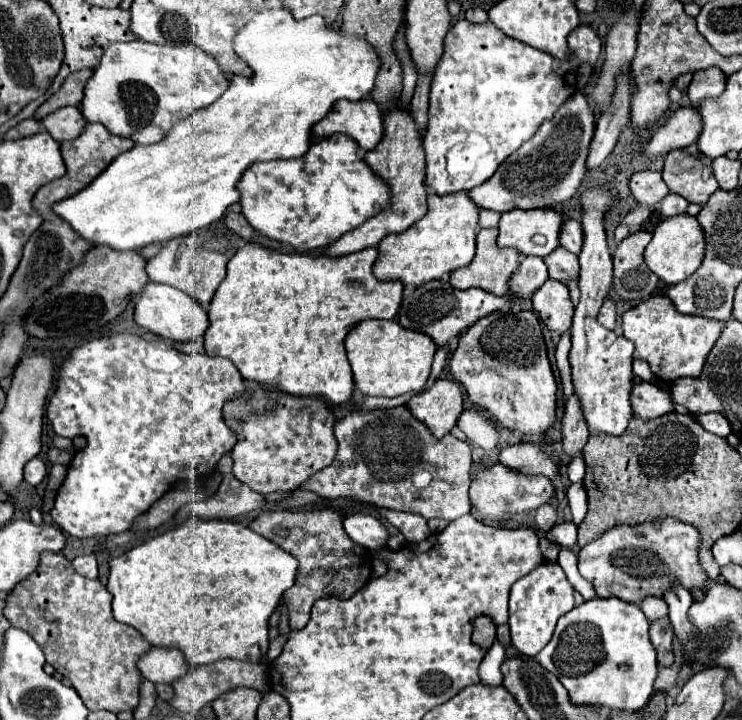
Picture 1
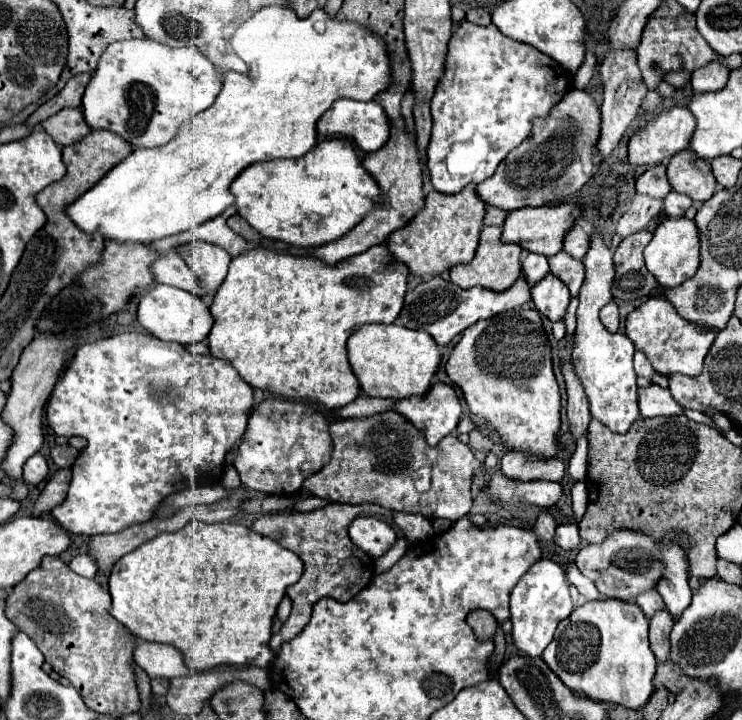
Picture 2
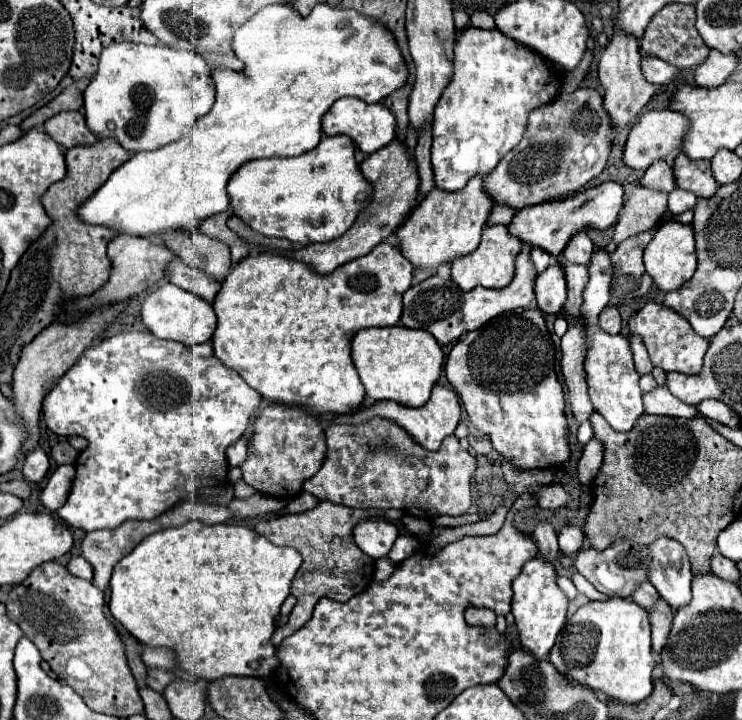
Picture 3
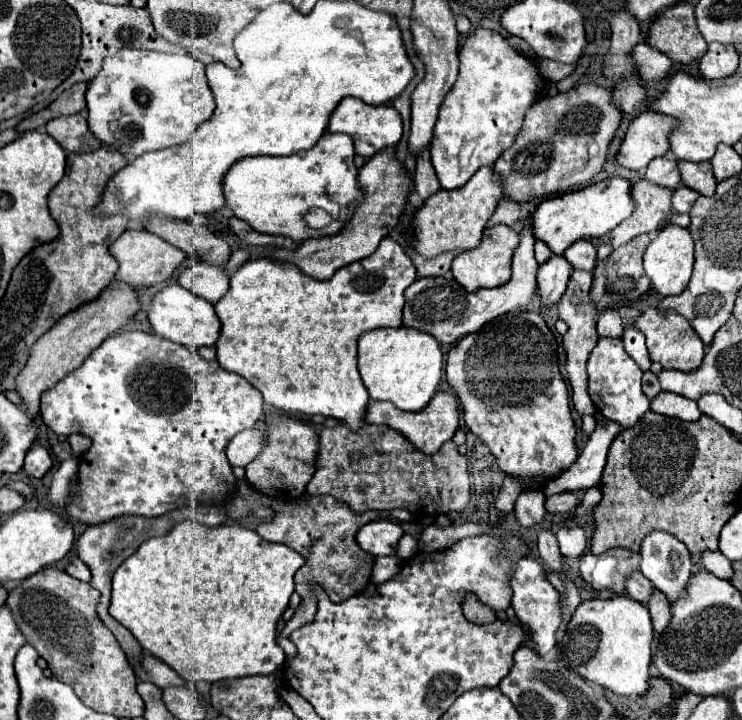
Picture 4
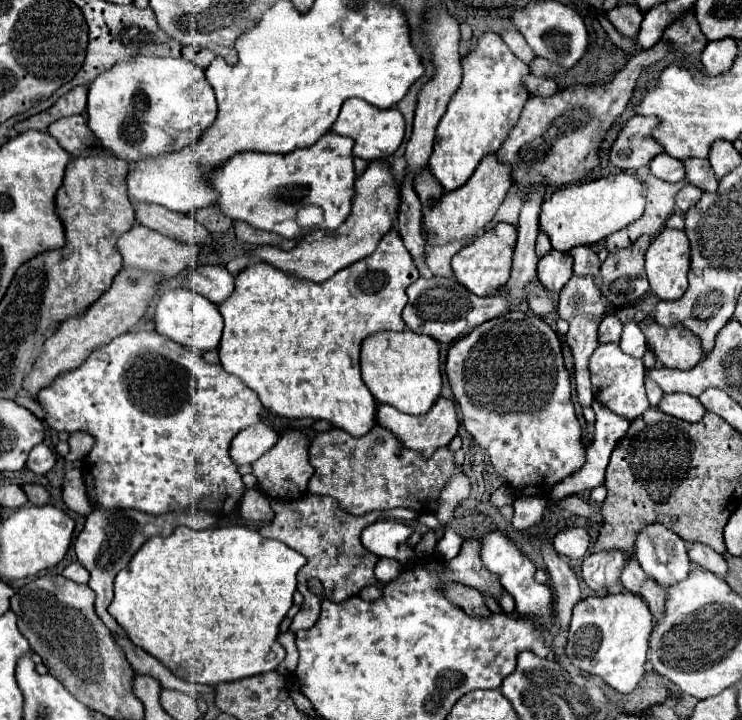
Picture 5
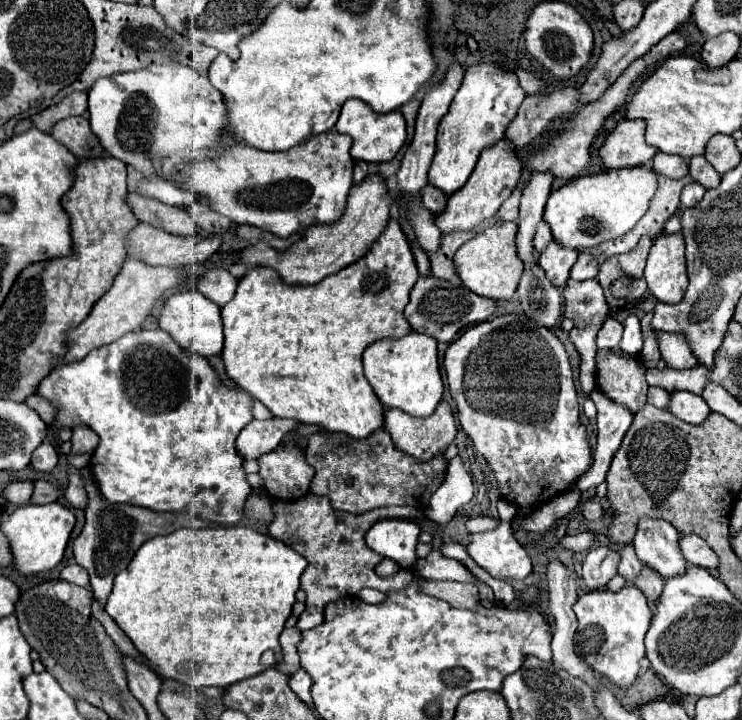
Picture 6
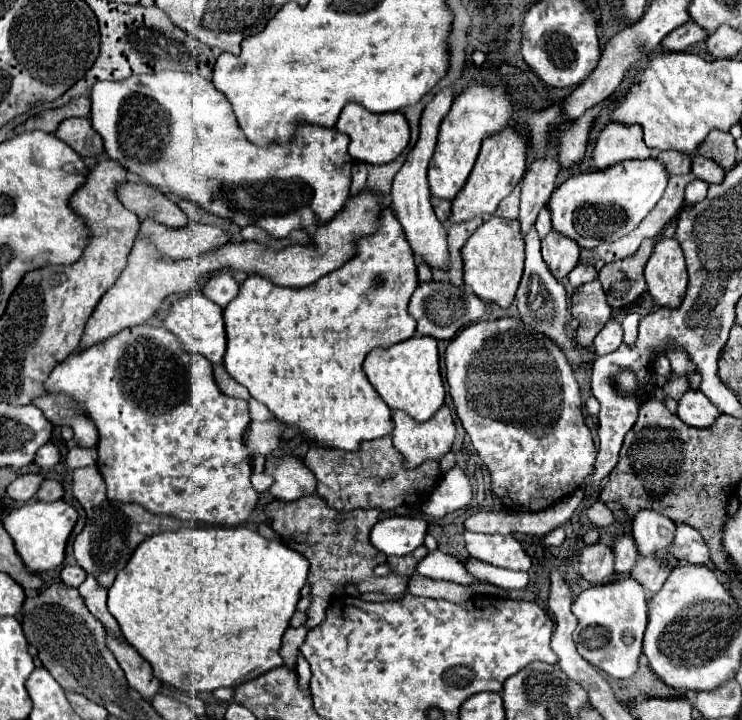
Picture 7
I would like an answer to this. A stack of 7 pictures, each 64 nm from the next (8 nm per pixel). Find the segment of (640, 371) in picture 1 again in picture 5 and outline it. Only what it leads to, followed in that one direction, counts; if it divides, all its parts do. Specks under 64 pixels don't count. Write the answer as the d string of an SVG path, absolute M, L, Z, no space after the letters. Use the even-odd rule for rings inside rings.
M628 322L624 326L624 332L622 332L622 340L620 340L620 348L622 352L630 354L632 358L644 358L644 352L646 352L646 338L642 334L642 330L638 328L636 322Z

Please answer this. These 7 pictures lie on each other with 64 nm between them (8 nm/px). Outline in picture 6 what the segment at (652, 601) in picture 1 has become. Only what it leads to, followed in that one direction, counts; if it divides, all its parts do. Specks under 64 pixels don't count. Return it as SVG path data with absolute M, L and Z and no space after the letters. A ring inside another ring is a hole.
M632 544L630 546L624 546L620 554L622 554L622 560L618 564L618 574L624 576L626 584L634 584L636 576L640 576L640 572L642 572L642 562L638 562Z

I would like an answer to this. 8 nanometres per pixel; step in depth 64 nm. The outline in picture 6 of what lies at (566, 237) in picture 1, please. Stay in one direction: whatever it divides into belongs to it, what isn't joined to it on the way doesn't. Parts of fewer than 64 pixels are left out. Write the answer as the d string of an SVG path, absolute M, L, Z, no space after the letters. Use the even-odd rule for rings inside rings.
M580 252L576 264L570 270L570 278L572 280L588 280L588 278L596 278L598 276L598 262L592 254L588 252Z

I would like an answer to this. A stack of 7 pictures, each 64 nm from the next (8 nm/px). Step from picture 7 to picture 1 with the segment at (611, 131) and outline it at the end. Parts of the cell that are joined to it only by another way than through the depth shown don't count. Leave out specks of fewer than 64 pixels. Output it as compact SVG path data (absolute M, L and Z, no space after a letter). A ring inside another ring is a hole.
M692 106L678 108L664 124L656 128L650 142L644 146L648 158L666 156L670 150L686 148L696 142L702 134L702 116Z

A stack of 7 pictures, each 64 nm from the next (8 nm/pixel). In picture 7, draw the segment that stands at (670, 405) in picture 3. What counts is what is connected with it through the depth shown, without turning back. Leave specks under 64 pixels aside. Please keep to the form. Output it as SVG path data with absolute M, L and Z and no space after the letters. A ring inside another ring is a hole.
M688 390L678 400L678 418L690 426L706 428L720 416L718 408L708 402L708 398L700 390Z

